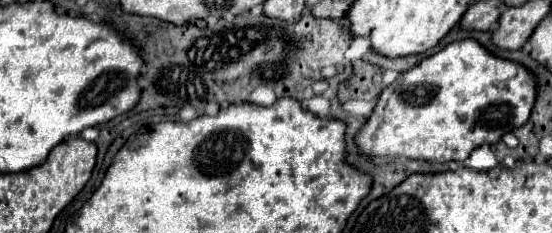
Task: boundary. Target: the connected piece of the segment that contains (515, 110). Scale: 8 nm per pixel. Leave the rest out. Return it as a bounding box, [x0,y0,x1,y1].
[355,39,535,163]

